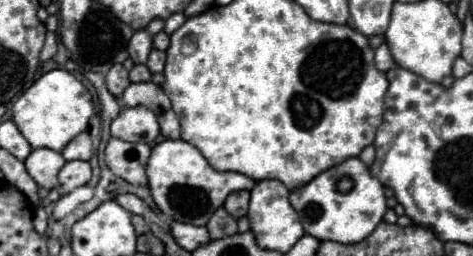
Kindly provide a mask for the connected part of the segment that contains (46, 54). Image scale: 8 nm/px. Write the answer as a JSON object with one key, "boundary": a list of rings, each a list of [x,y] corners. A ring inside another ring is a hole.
{"boundary":[[[47,33],[47,41],[45,41],[45,47],[41,51],[41,61],[49,61],[57,51],[57,37],[55,33]]]}

